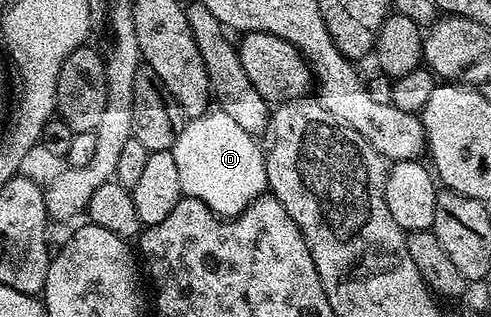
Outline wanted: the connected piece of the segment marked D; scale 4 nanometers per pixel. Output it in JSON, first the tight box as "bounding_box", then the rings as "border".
{"bounding_box":[170,111,268,218],"border":[[[209,111],[191,118],[170,152],[178,167],[181,194],[198,198],[210,207],[212,213],[222,218],[236,217],[247,205],[265,196],[268,189],[265,150],[261,142],[238,127],[230,116],[219,111]]]}

